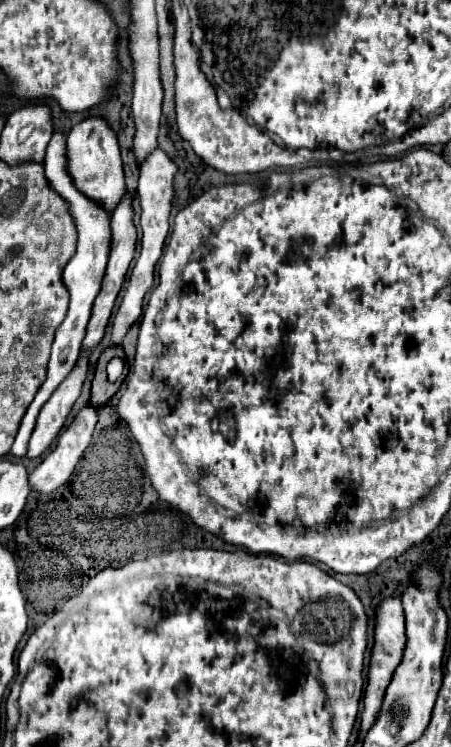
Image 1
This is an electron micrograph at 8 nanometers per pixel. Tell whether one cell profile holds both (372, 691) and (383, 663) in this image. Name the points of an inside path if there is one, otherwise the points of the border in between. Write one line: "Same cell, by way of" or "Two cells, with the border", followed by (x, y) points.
Same cell, by way of (380, 674)

